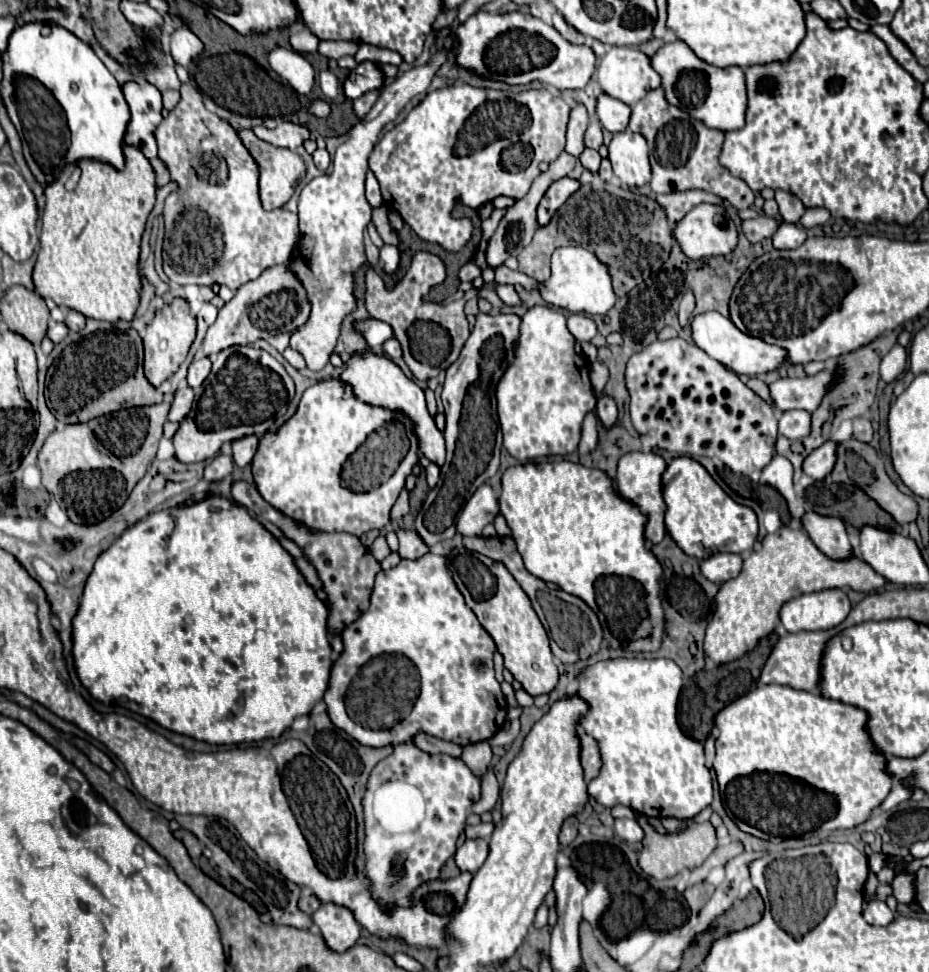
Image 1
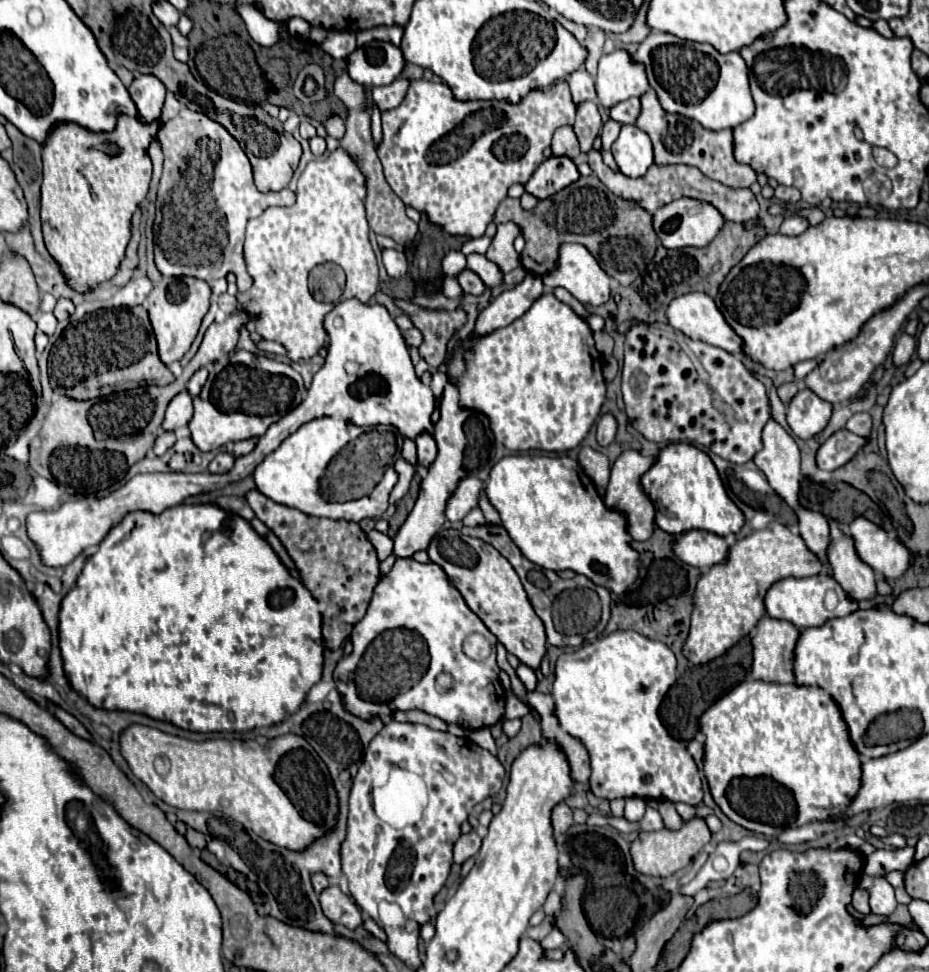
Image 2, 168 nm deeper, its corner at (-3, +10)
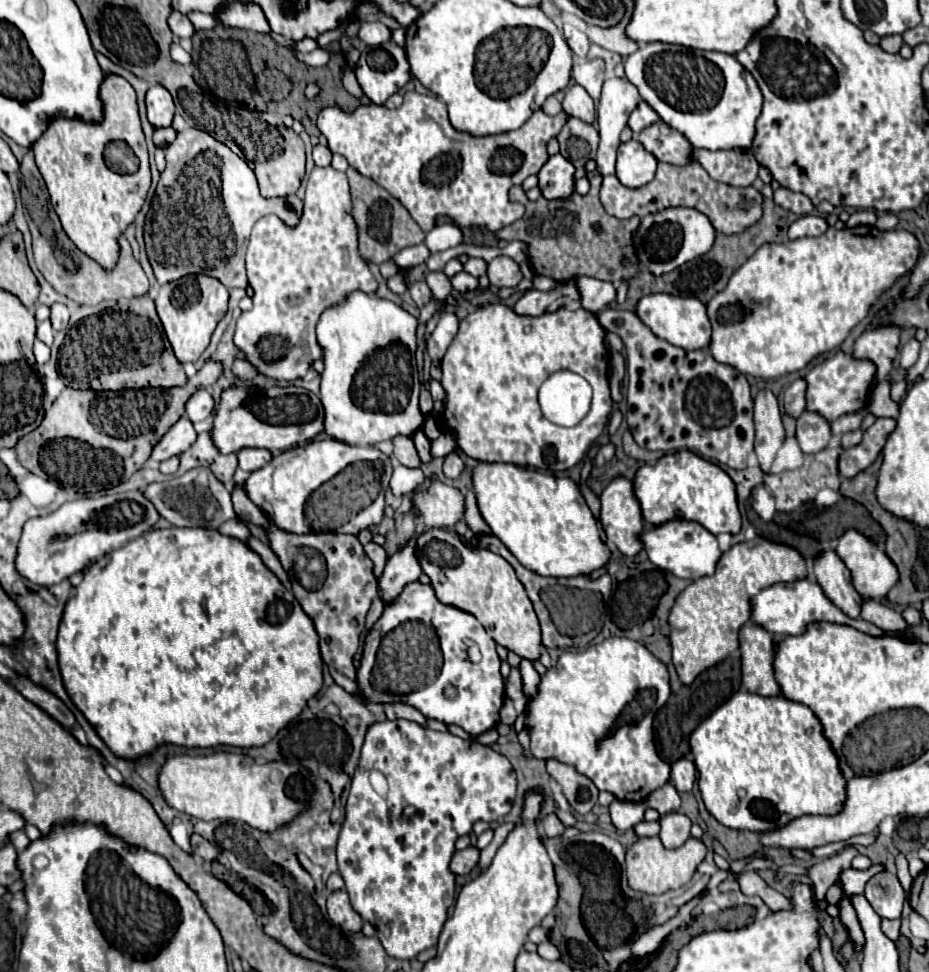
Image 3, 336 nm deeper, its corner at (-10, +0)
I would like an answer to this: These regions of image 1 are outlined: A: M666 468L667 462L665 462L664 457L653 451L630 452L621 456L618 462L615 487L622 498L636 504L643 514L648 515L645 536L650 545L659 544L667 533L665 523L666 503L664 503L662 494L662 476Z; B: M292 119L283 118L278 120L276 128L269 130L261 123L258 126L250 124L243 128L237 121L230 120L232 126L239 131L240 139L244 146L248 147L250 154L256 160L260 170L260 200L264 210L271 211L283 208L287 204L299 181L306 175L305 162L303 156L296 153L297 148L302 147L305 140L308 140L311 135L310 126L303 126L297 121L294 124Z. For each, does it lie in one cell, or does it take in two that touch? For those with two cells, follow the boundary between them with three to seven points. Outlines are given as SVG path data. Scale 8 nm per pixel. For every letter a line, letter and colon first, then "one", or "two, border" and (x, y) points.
A: one
B: two, border (250, 126), (250, 129), (261, 139), (275, 146), (288, 147), (293, 151)

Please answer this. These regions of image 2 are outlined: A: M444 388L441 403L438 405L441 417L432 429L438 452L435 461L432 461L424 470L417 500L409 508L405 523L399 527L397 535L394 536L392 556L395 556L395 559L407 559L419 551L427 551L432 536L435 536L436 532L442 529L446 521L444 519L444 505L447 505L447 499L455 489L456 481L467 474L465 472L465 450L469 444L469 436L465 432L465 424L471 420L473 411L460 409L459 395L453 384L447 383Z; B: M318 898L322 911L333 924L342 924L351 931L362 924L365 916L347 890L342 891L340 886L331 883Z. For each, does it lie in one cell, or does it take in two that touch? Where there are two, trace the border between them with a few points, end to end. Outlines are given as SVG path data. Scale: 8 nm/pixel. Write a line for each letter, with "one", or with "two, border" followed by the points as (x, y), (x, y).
A: one
B: one

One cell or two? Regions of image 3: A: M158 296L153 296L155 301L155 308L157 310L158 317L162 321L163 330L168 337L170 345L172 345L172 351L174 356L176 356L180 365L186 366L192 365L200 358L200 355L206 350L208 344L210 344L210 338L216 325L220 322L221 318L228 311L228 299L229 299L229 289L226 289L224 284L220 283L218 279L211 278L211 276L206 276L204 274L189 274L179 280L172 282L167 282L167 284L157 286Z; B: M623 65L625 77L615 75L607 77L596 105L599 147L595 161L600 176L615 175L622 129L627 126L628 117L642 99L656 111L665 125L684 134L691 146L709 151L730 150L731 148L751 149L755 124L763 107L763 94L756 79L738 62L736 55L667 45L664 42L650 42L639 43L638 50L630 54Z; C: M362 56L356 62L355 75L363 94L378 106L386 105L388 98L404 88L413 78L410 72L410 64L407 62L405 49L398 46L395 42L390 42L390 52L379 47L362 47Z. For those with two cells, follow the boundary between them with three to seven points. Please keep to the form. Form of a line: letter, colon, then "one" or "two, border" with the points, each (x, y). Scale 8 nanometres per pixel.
A: one
B: two, border (625, 76), (635, 87), (643, 98)
C: one

